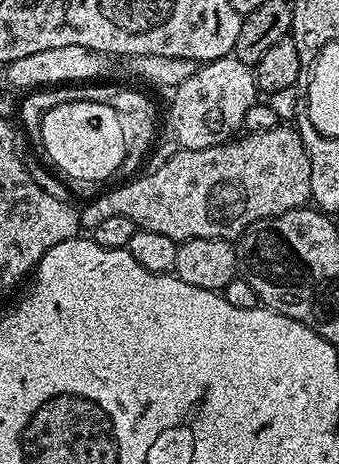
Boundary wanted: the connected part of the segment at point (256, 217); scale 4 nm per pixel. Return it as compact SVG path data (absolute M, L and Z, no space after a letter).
M280 124L272 130L247 132L243 134L245 136L240 142L237 142L238 140L230 140L221 143L219 146L205 148L204 150L176 149L176 154L173 155L172 158L165 159L152 174L140 173L138 176L124 181L127 182L124 186L115 186L112 190L105 191L100 198L95 198L87 207L82 207L82 209L79 210L80 227L82 227L84 231L93 232L97 228L97 224L101 224L101 220L105 220L109 216L126 216L127 219L133 220L136 228L148 230L149 232L162 232L164 236L169 236L177 243L187 242L191 238L226 238L228 240L235 240L242 235L244 230L249 229L254 222L260 222L273 216L281 216L290 210L306 207L308 203L311 202L311 161L309 160L307 149L301 140L298 129L291 127L290 130L287 126L290 125Z

